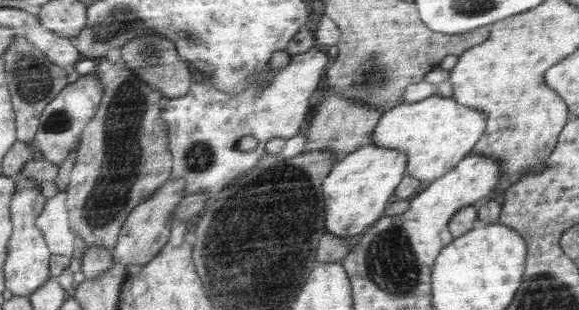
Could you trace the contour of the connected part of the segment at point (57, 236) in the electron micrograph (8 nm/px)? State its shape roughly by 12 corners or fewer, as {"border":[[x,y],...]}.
{"border":[[66,191],[38,218],[53,254],[74,257],[78,235]]}

